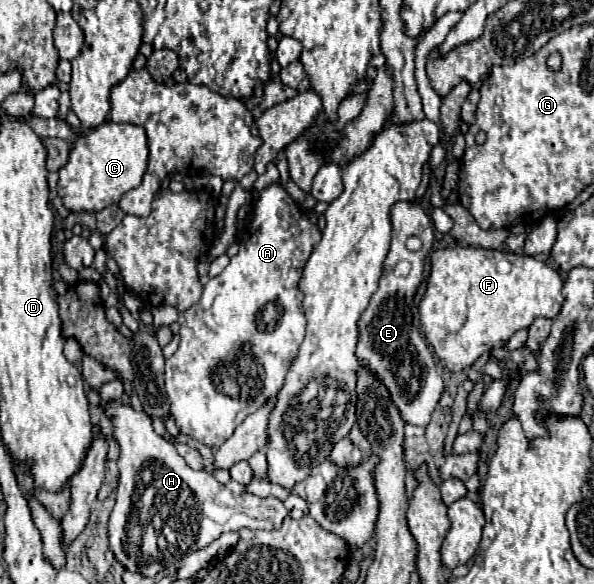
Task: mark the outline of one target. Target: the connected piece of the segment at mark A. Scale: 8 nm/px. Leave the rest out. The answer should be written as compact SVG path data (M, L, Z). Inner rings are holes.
M271 184L255 200L253 220L241 230L239 254L229 266L205 284L201 300L179 314L179 350L165 364L165 390L171 400L171 418L181 434L197 442L219 448L235 428L269 398L277 396L295 352L305 336L303 312L299 312L299 272L307 256L319 244L319 228L291 200L281 184Z

